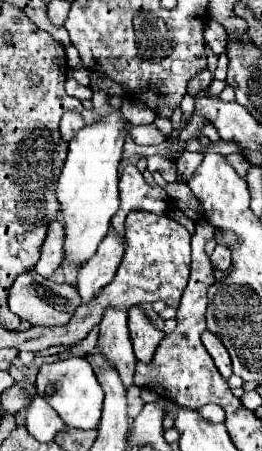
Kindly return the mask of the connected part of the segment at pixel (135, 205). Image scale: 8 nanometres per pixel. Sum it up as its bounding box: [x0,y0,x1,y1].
[111,165,172,237]

